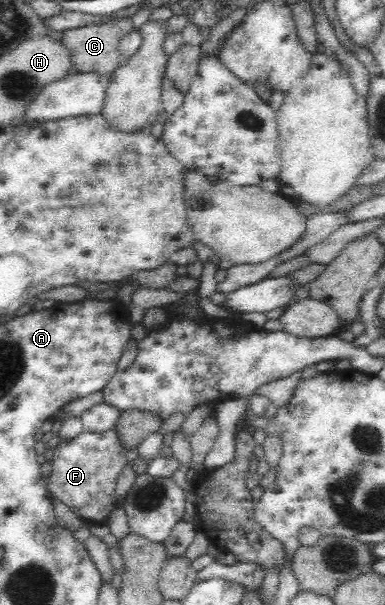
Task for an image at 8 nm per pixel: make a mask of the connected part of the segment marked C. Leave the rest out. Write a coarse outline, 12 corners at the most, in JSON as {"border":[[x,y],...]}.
{"border":[[131,16],[64,31],[79,72],[109,78],[123,62]]}

